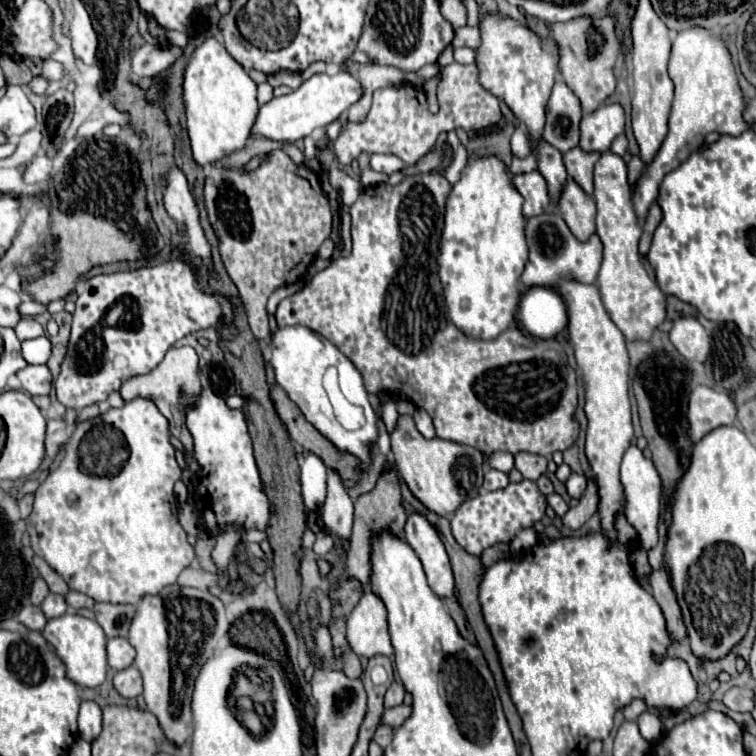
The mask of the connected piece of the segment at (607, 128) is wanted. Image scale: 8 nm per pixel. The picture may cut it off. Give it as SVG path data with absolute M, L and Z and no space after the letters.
M606 104L596 114L586 114L580 122L580 150L606 152L612 140L624 132L624 110L620 104Z

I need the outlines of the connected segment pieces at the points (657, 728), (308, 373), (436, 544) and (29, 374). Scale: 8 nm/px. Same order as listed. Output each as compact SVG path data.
M644 712L640 718L638 718L638 728L642 732L642 736L648 740L648 742L654 742L662 736L662 722L658 720L658 716L650 714L650 712Z
M304 326L278 328L278 332L270 338L270 348L272 348L270 362L272 362L274 370L276 370L276 382L286 390L288 398L298 404L298 408L302 410L302 414L306 416L306 420L310 424L314 424L314 428L326 440L330 440L338 450L348 452L348 454L352 454L354 458L360 460L358 470L364 474L368 470L370 462L372 462L372 448L378 442L378 420L376 420L376 414L374 414L370 402L364 400L362 406L364 406L366 424L362 428L358 428L358 430L346 430L346 428L342 428L336 422L332 406L330 406L330 400L326 396L326 390L322 388L324 372L330 366L352 368L354 364L336 346L332 346L332 342L328 342L326 338L322 338L320 334L316 334L314 330L304 328Z
M412 512L408 514L406 526L404 526L404 538L414 548L418 558L422 560L430 588L440 598L452 596L454 594L454 576L452 576L450 560L448 560L444 542L440 540L434 526L424 516Z
M26 366L18 372L18 378L22 382L22 388L32 396L44 396L50 394L52 388L52 372L48 366Z

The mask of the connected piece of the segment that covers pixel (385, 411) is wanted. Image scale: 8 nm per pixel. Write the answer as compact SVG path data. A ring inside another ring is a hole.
M386 402L382 406L382 420L384 420L384 426L386 426L386 432L392 434L396 430L396 422L398 422L398 412L396 412L396 402Z

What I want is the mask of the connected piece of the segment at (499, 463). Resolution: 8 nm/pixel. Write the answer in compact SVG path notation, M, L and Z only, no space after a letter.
M492 452L492 454L486 454L484 458L488 468L500 470L500 472L510 472L514 466L514 458L510 452Z

